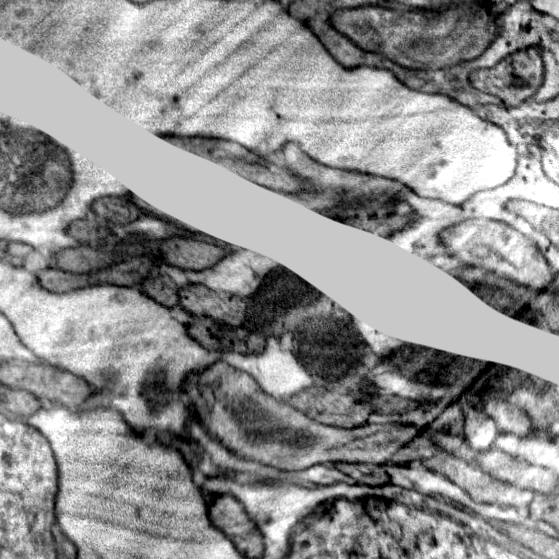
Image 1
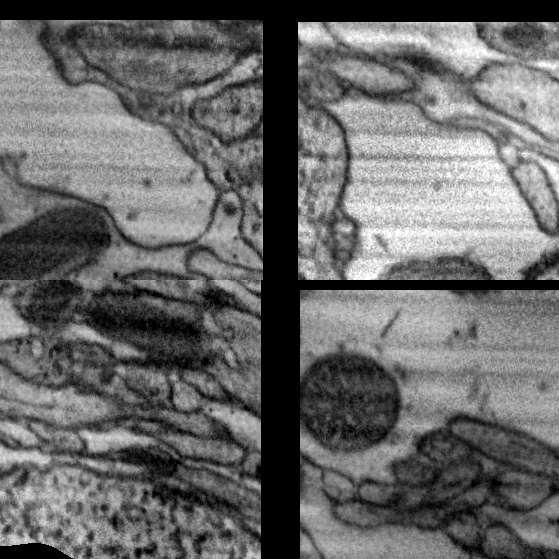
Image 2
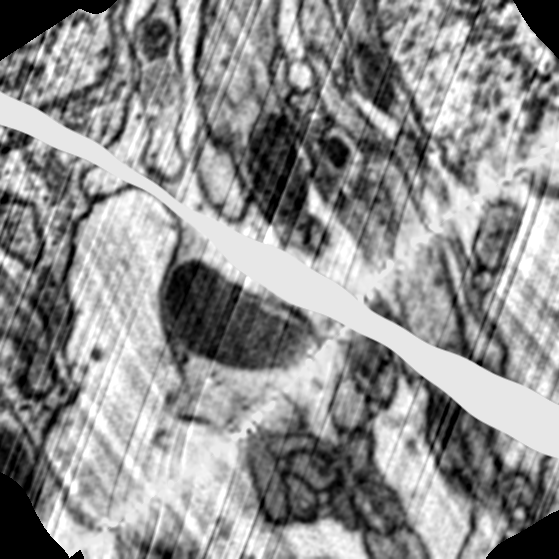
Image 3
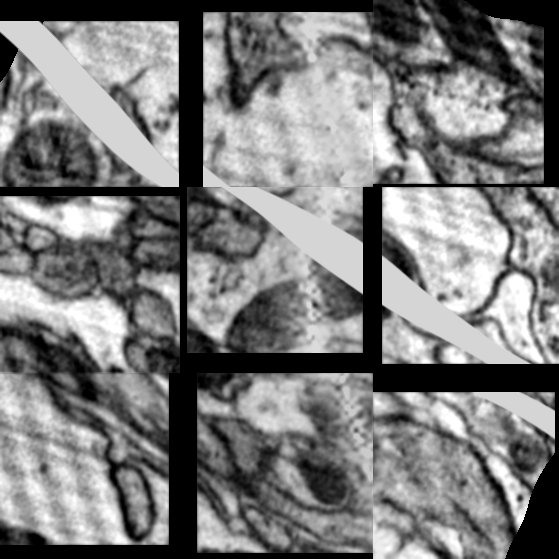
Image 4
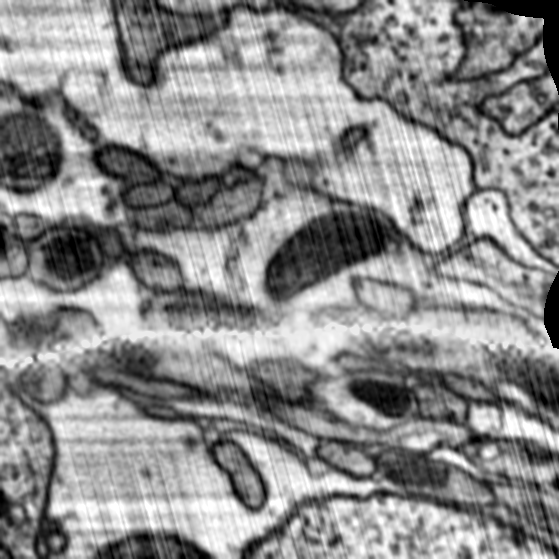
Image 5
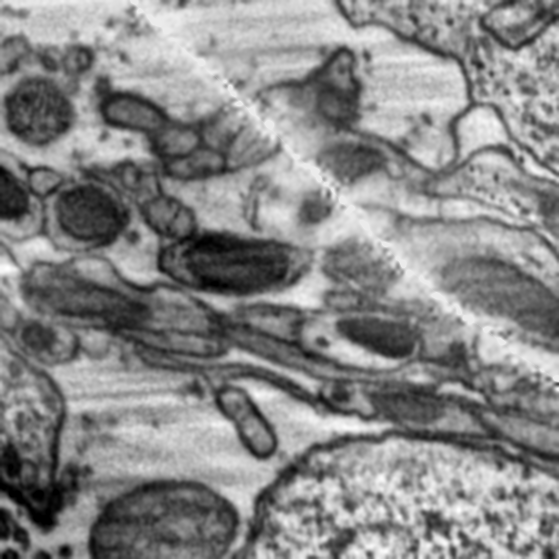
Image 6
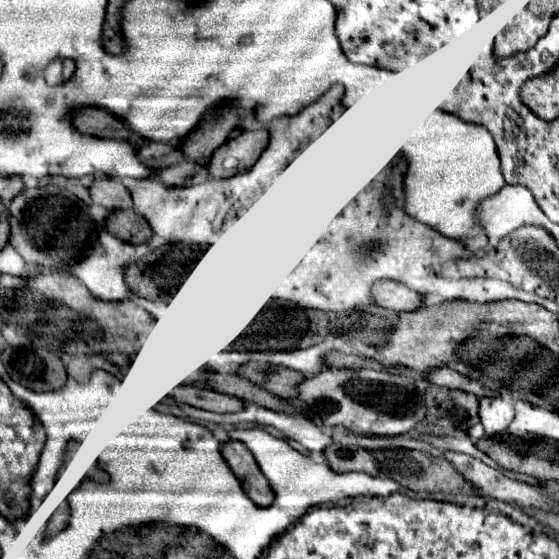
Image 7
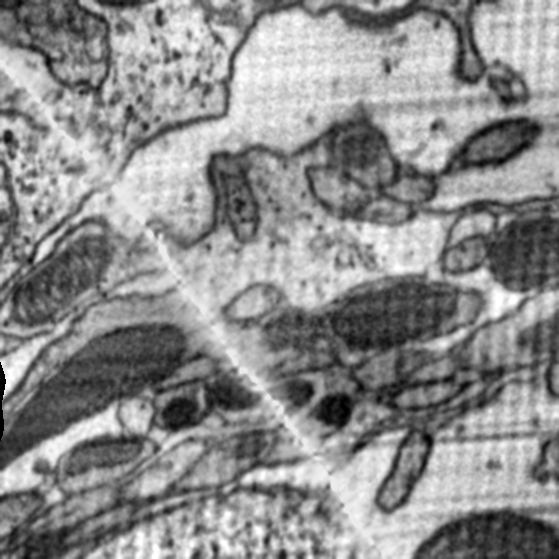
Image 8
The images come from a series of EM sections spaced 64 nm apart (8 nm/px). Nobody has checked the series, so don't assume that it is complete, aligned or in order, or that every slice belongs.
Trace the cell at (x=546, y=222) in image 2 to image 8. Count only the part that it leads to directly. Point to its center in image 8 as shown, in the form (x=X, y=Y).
(x=408, y=467)

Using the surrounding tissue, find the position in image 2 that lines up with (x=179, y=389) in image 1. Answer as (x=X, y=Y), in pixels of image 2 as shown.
(x=479, y=88)

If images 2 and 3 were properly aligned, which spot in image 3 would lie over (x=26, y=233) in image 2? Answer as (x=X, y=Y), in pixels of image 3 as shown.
(x=226, y=350)

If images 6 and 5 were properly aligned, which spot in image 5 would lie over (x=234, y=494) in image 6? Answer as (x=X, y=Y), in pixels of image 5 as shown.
(x=221, y=545)

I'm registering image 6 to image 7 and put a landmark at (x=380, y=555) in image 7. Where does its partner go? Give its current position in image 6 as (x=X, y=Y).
(x=377, y=495)

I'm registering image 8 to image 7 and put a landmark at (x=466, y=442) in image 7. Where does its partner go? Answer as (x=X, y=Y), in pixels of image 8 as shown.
(x=167, y=443)

